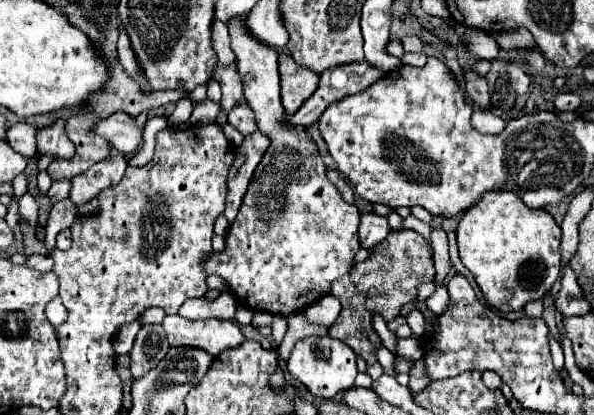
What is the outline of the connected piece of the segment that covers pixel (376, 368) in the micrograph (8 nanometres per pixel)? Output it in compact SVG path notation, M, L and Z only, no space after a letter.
M391 230L391 234L379 242L379 246L371 248L371 258L357 262L351 274L345 274L339 278L339 282L331 284L331 294L341 300L343 310L329 328L329 336L345 342L355 350L355 354L363 356L367 362L367 374L377 380L383 374L383 368L375 358L375 348L381 346L381 340L371 330L373 312L379 312L385 320L393 320L399 316L399 310L405 304L415 300L417 286L431 282L433 276L435 270L429 242L415 230Z

